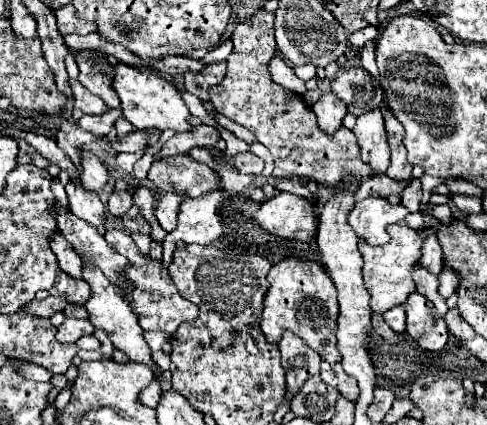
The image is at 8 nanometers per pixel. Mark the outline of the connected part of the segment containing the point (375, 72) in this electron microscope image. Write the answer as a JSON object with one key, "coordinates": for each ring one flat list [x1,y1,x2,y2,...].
{"coordinates":[[375,40,367,42,361,48,359,58,361,58,361,68,365,68,373,78,379,78,379,68,377,68,377,62,375,62,375,48,377,48,377,42]]}

